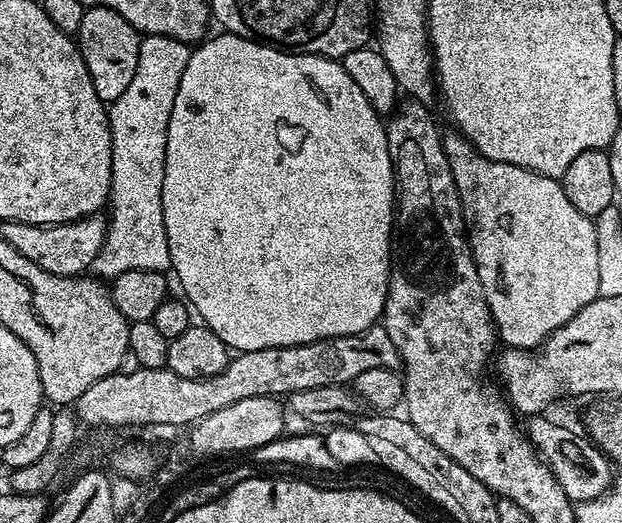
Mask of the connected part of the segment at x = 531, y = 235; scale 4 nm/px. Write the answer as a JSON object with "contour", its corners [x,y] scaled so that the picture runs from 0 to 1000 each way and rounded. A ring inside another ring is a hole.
{"contour":[[[719,254],[712,262],[711,281],[720,298],[720,314],[727,321],[727,337],[736,361],[736,380],[743,392],[743,413],[749,426],[749,444],[756,459],[756,486],[762,491],[765,520],[772,528],[775,556],[785,574],[788,612],[794,620],[799,644],[805,652],[809,646],[814,652],[812,660],[818,667],[859,669],[870,662],[871,652],[894,627],[913,620],[913,612],[920,612],[920,604],[926,604],[926,597],[932,597],[932,589],[939,589],[949,577],[955,576],[957,570],[963,568],[965,511],[961,501],[965,499],[965,489],[958,474],[958,436],[950,419],[942,417],[932,405],[926,405],[926,398],[920,398],[920,382],[913,382],[913,375],[907,375],[907,359],[899,342],[863,333],[860,325],[836,321],[830,314],[810,314],[797,306],[785,306],[743,254],[728,254]]]}

